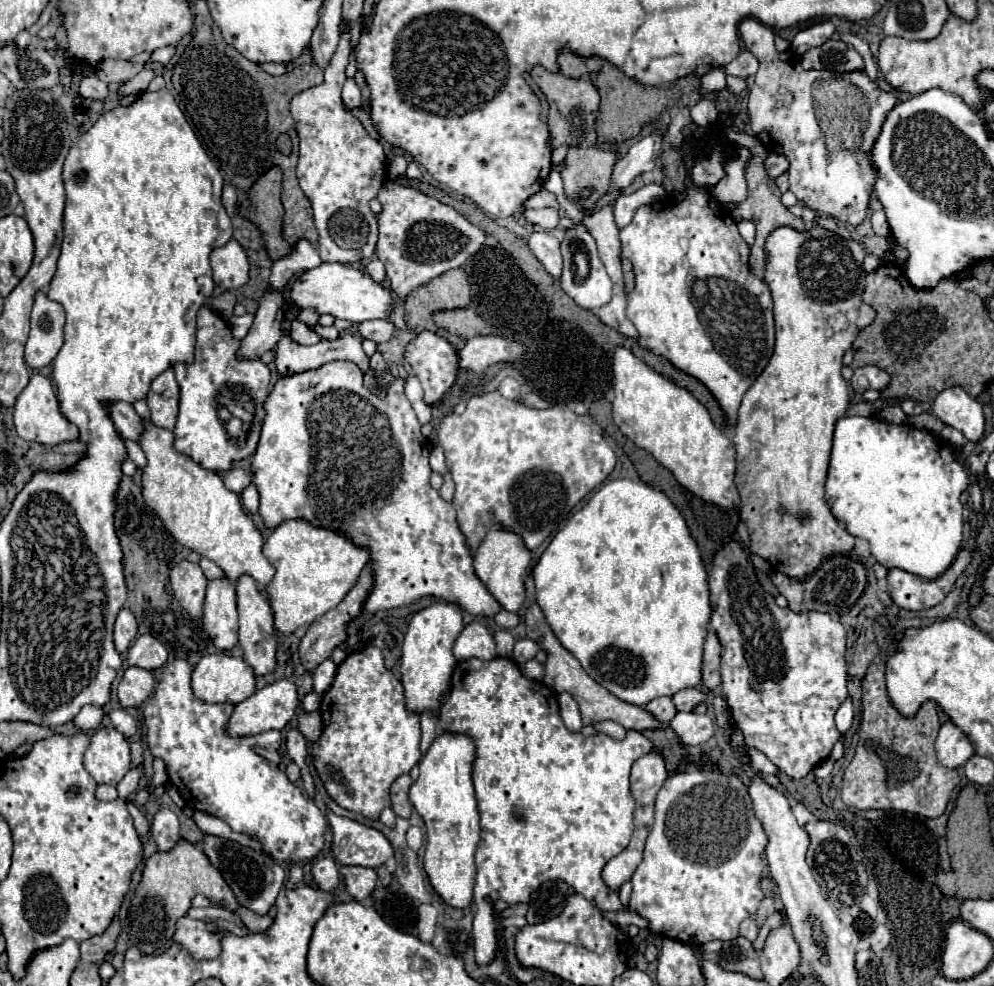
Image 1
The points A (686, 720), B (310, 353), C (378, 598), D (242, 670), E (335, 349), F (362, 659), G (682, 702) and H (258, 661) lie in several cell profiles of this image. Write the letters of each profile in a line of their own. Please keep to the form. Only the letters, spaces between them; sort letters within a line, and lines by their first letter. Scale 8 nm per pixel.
A
B E
C
D
F
G
H

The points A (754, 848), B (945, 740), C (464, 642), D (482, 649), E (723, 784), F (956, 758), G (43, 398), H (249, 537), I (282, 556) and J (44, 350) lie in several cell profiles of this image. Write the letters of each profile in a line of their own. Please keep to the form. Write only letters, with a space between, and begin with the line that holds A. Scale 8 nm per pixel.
A E
B F
C D
G
H
I
J

